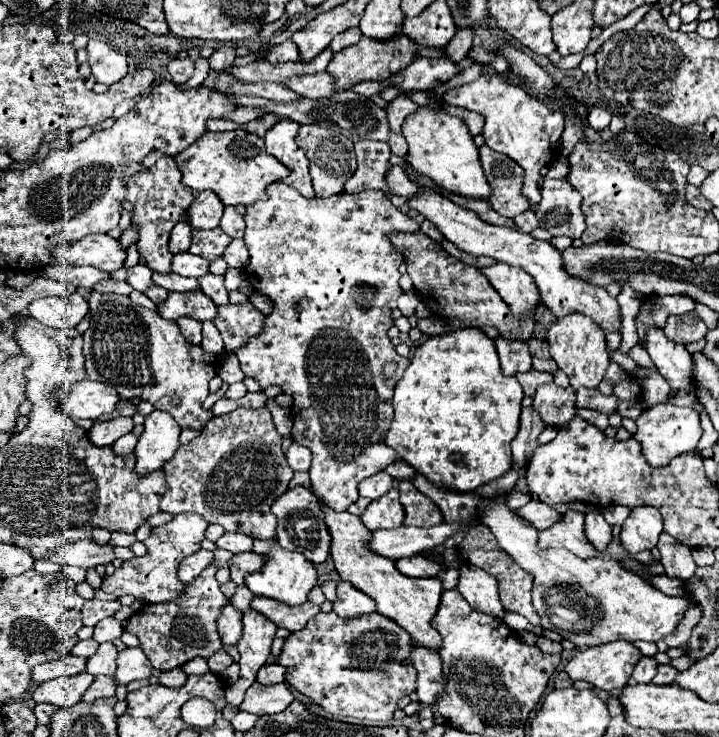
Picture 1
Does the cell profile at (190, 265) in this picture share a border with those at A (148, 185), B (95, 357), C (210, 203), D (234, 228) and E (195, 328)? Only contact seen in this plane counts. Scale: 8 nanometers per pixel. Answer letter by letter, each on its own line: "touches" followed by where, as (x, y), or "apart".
A: touches (171, 263)
B: apart
C: apart
D: apart
E: apart

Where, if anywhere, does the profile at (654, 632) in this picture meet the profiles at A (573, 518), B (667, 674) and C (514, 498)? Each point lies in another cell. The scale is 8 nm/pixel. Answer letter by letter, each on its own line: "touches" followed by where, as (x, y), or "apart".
A: touches (566, 548)
B: apart
C: touches (508, 506)

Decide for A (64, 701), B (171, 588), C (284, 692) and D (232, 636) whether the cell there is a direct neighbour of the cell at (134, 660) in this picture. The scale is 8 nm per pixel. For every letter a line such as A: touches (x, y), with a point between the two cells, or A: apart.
A: apart
B: apart
C: apart
D: apart

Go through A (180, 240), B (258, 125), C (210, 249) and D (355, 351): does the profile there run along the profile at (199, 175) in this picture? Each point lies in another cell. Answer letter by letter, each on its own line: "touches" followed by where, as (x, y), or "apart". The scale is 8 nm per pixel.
A: apart
B: touches (255, 134)
C: apart
D: touches (264, 192)

